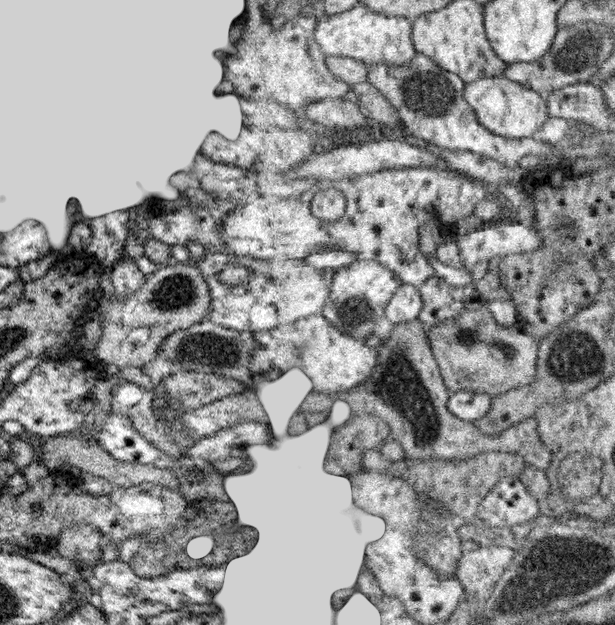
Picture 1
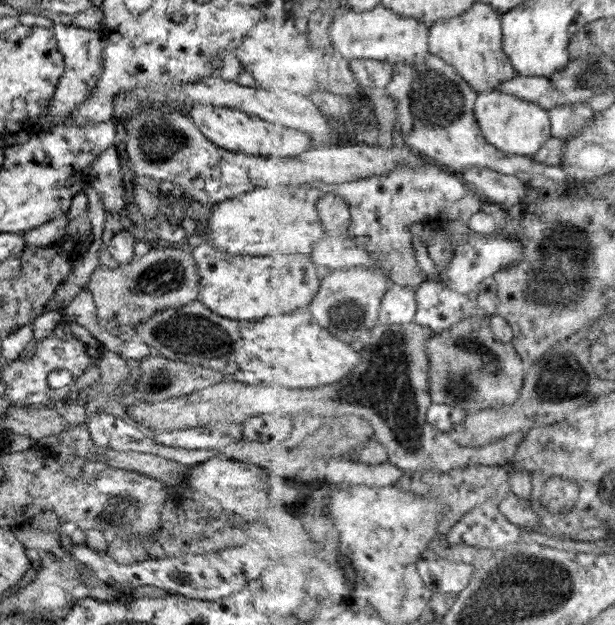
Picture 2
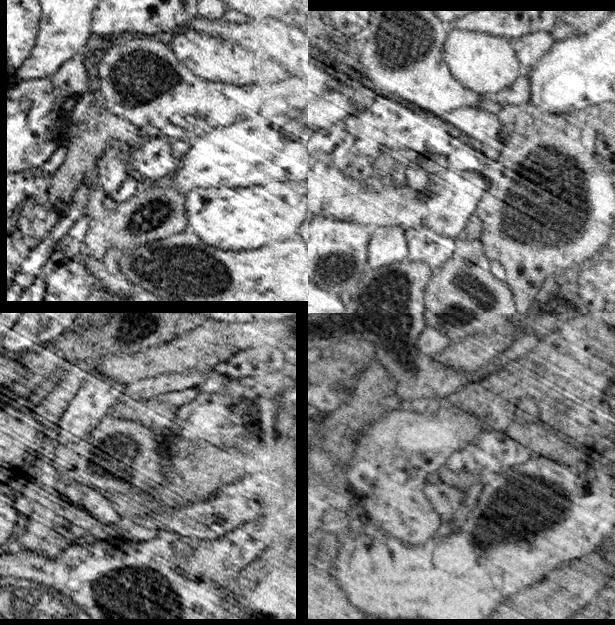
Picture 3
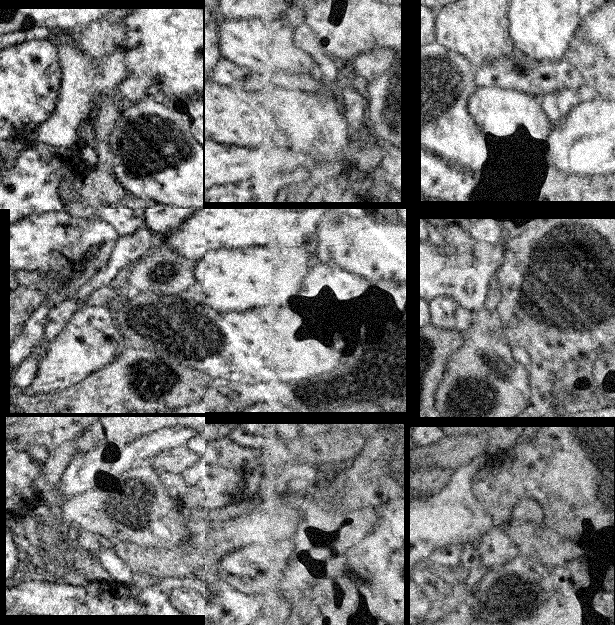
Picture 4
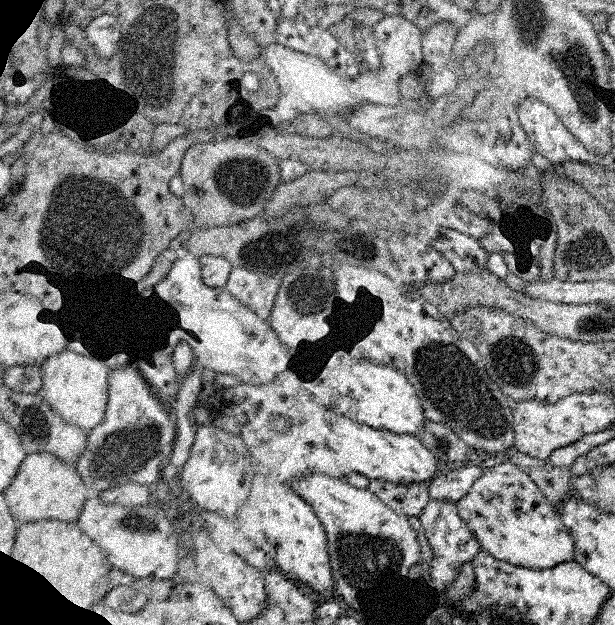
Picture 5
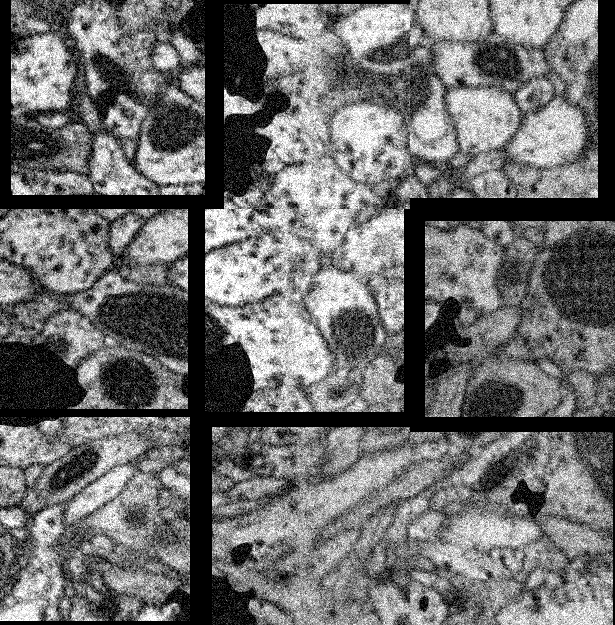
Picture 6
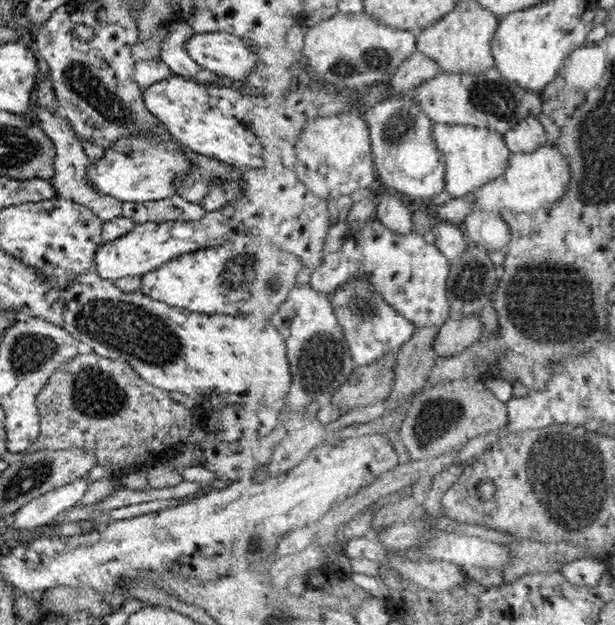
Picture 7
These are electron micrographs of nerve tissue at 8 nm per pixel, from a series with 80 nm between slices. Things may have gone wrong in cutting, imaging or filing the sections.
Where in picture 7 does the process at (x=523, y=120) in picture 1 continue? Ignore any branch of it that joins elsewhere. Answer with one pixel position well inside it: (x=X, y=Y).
(x=474, y=156)

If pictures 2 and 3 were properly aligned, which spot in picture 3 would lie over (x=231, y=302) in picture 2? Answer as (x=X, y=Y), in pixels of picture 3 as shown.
(x=227, y=235)

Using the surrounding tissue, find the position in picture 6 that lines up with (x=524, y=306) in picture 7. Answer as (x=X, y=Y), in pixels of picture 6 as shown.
(x=572, y=284)

